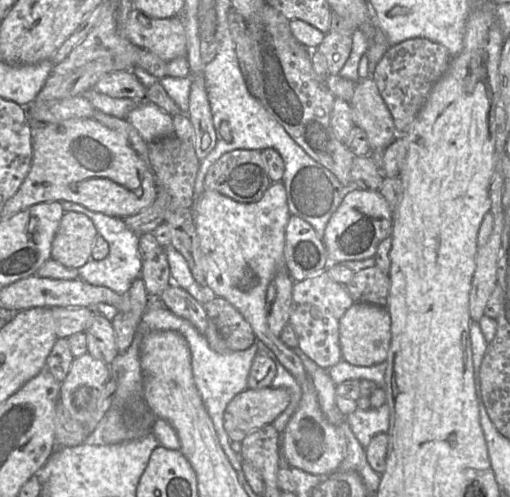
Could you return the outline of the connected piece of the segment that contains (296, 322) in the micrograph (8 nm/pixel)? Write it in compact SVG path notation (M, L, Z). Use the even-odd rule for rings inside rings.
M326 270L294 282L288 323L297 335L297 347L324 369L331 368L342 359L339 323L353 303L345 286L335 282Z

